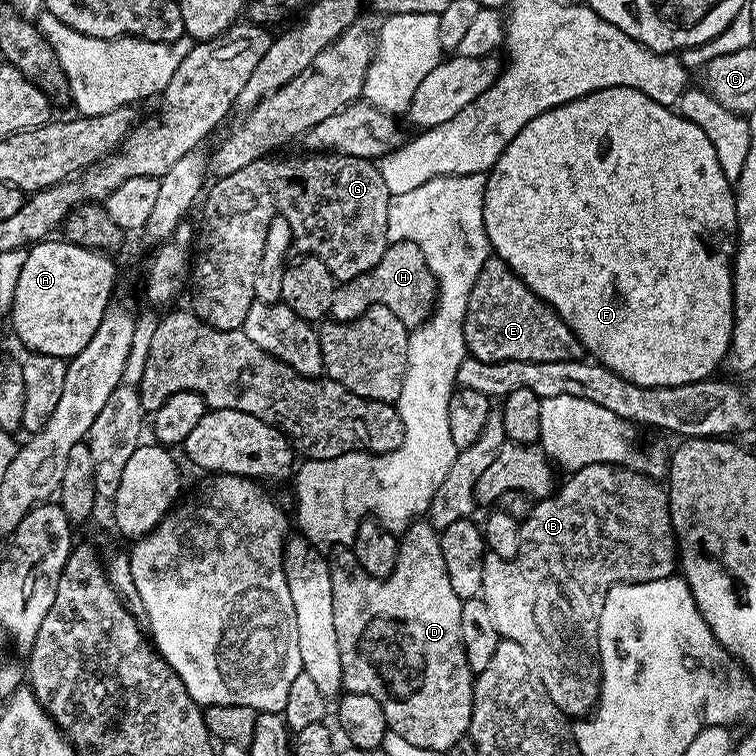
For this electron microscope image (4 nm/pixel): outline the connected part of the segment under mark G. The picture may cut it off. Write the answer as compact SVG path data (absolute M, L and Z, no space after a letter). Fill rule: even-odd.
M317 151L315 154L305 154L306 156L288 156L285 160L272 160L273 158L261 158L250 162L250 166L242 166L242 170L238 170L229 176L221 176L215 182L216 185L212 189L207 189L204 200L204 221L200 224L200 237L196 240L196 252L194 248L194 263L190 268L190 289L192 288L192 304L190 311L196 315L202 322L206 322L211 328L218 330L240 330L243 329L246 322L246 314L250 310L250 306L254 303L254 272L258 267L258 260L262 258L262 250L266 243L267 224L275 216L285 216L289 220L293 234L298 240L298 248L304 254L311 254L318 257L322 262L326 262L326 270L330 270L332 277L338 282L345 280L353 280L362 274L366 274L370 270L374 270L374 266L378 266L378 262L382 258L382 254L386 254L390 243L388 231L386 230L386 222L388 221L388 202L389 195L386 190L386 182L382 182L382 174L379 167L371 159L362 157L350 157L341 154L333 154L331 151Z

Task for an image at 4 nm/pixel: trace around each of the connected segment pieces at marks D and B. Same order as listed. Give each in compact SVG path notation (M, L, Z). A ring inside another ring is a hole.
M417 518L404 529L398 540L398 562L393 575L386 577L371 576L362 570L355 551L348 546L340 546L327 557L330 570L330 590L334 594L334 630L338 634L338 658L342 658L342 682L344 692L354 694L370 694L370 698L378 698L382 706L382 714L386 714L386 722L394 734L402 734L406 742L414 742L414 746L422 746L422 750L434 750L437 754L447 754L454 742L465 739L469 735L468 727L472 721L472 703L474 702L474 673L466 662L466 654L462 646L462 602L454 589L450 587L450 578L446 574L446 561L442 559L440 532L433 528L427 519Z
M591 464L575 469L568 481L561 483L552 495L537 499L530 514L520 525L520 545L514 558L503 560L491 554L485 555L482 566L482 598L490 606L490 615L494 617L494 626L501 637L518 642L534 662L534 666L550 685L554 706L558 706L569 718L584 718L595 709L600 699L600 647L598 646L598 618L602 618L602 602L606 594L616 584L633 584L634 582L654 582L673 575L678 568L678 549L676 535L672 529L668 493L663 483L653 477L645 476L635 468L615 464Z

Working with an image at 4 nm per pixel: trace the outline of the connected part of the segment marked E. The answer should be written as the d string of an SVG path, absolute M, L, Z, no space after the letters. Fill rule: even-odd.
M494 254L486 258L482 266L482 274L478 274L478 282L474 282L474 290L470 290L470 302L466 302L466 318L464 319L464 337L468 347L468 356L478 358L482 362L570 362L571 360L583 360L586 353L580 345L580 339L566 326L566 322L550 305L542 298L538 298Z

